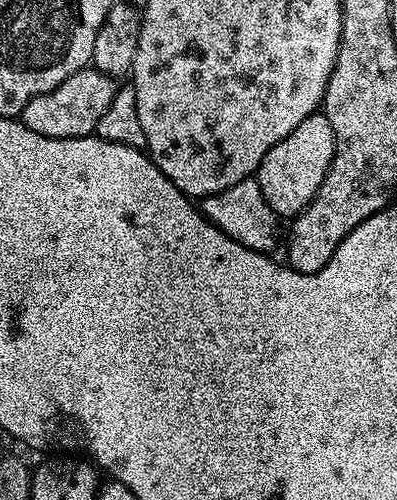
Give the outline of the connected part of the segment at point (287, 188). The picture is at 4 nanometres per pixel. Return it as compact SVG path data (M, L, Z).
M322 113L305 117L289 137L277 141L277 145L265 153L259 166L257 180L269 208L279 217L294 217L306 211L317 189L321 189L321 181L325 181L325 173L329 173L334 156L335 134L329 117Z

